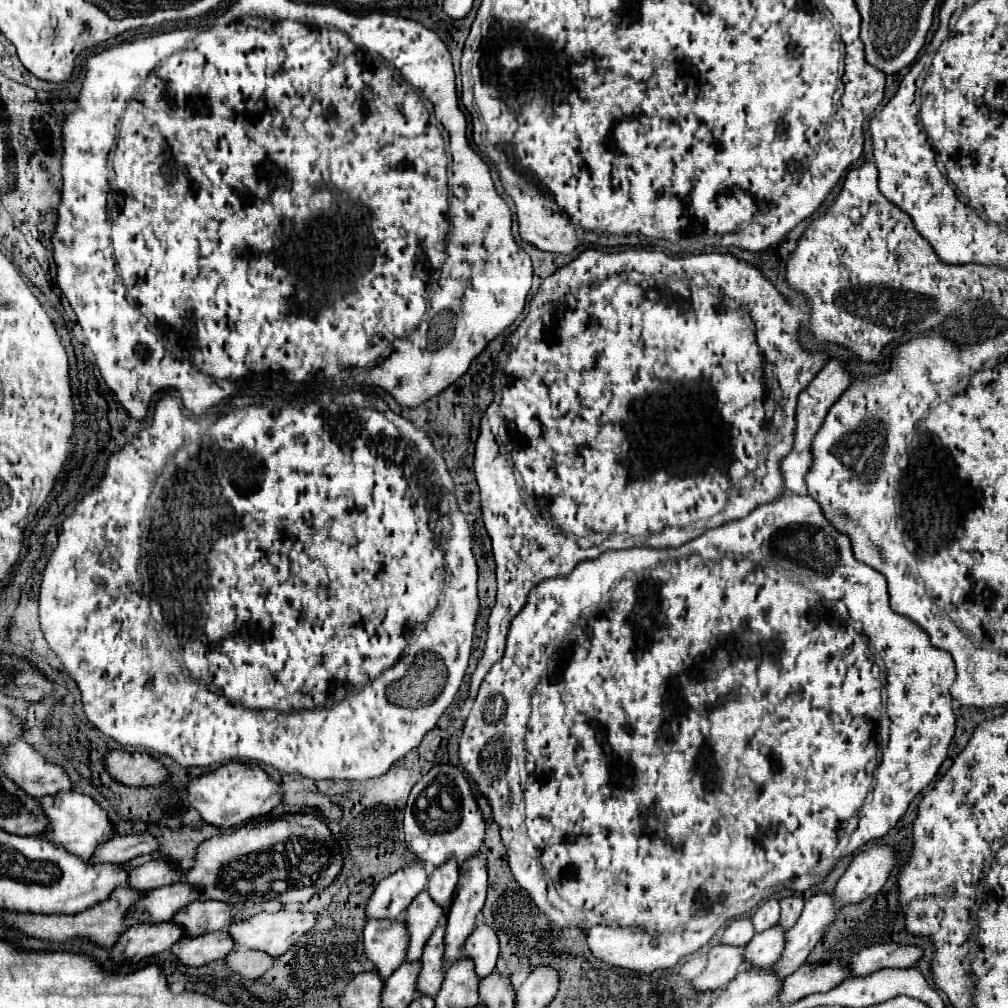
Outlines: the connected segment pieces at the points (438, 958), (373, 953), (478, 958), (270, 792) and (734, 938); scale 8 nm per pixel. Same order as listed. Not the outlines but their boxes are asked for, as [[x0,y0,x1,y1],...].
[[418,925,446,997],[364,921,406,979],[466,921,498,977],[186,763,284,827],[722,917,754,945]]

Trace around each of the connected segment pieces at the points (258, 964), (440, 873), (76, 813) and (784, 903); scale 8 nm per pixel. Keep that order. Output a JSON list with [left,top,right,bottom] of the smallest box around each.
[[228,947,278,979],[428,861,458,907],[38,791,116,859],[780,895,804,929]]

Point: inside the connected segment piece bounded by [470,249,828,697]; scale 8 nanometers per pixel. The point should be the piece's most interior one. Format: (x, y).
(680, 383)

